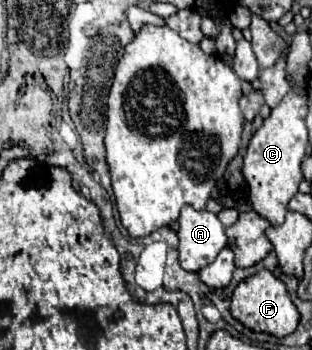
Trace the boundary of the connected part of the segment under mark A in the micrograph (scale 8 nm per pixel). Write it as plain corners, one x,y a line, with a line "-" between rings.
185,206
179,216
179,262
189,272
199,272
211,264
227,246
227,234
221,220
207,212

